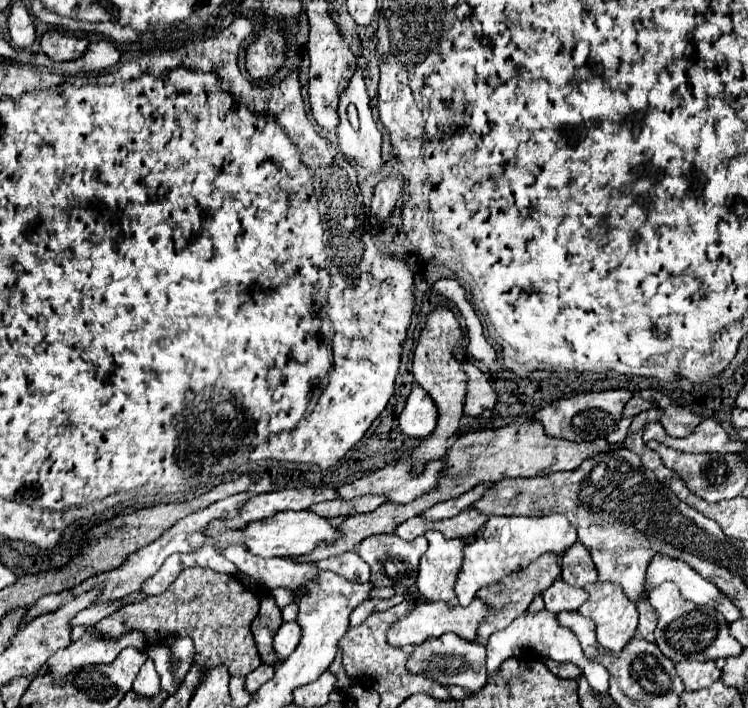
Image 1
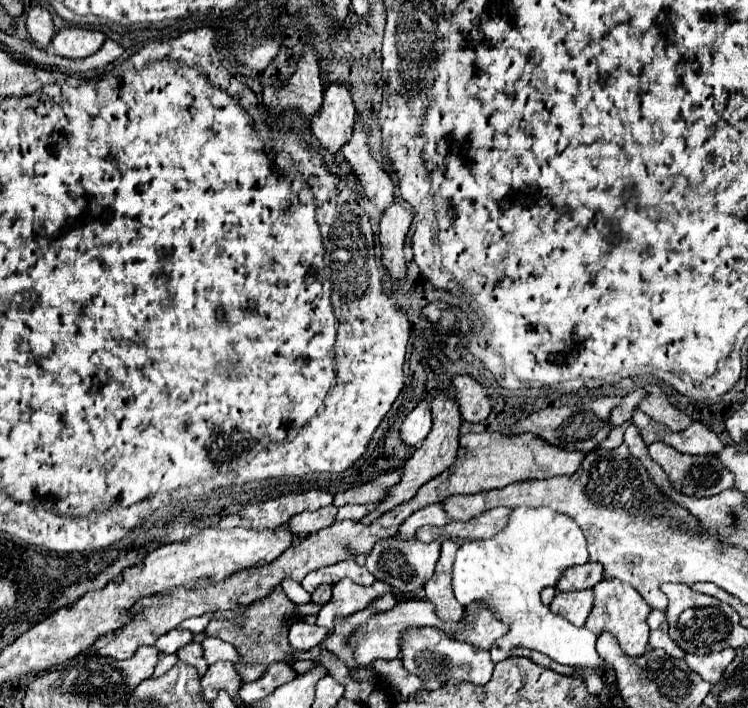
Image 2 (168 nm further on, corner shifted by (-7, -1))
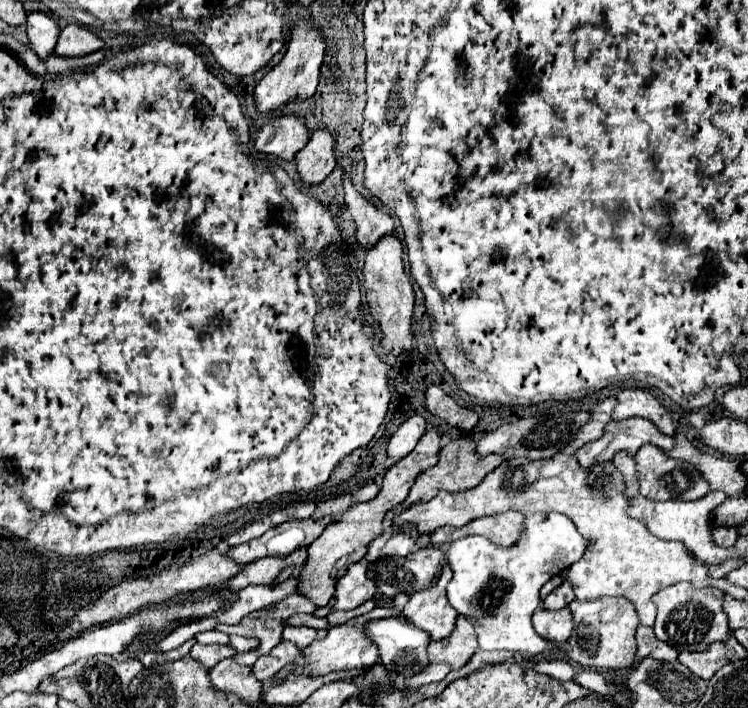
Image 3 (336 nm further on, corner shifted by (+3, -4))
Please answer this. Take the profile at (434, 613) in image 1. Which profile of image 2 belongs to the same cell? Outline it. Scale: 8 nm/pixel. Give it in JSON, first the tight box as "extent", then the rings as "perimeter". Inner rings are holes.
{"extent":[348,599,464,665],"perimeter":[[[418,599],[400,601],[392,609],[372,615],[372,619],[368,619],[368,623],[364,623],[364,627],[358,627],[352,633],[352,637],[348,639],[348,647],[354,647],[354,659],[360,665],[370,665],[376,659],[396,659],[400,655],[400,637],[408,627],[436,627],[446,633],[452,633],[452,631],[464,629],[464,621],[460,621],[460,623],[440,621],[432,609],[432,603],[428,603],[428,601],[418,601]]]}

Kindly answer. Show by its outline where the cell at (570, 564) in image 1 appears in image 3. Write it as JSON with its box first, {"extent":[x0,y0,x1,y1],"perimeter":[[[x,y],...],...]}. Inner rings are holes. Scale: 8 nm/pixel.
{"extent":[544,580,576,610],"perimeter":[[[564,580],[558,588],[554,588],[554,590],[546,596],[544,606],[550,608],[550,610],[558,610],[558,608],[568,606],[574,598],[576,598],[576,594],[574,594],[574,586],[572,586],[568,580]]]}

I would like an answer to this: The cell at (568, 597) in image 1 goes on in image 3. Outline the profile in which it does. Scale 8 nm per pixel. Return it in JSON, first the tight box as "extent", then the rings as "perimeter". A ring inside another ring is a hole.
{"extent":[534,608,574,642],"perimeter":[[[540,608],[534,612],[534,630],[544,638],[566,642],[574,630],[572,614],[568,608],[562,608],[562,610]]]}

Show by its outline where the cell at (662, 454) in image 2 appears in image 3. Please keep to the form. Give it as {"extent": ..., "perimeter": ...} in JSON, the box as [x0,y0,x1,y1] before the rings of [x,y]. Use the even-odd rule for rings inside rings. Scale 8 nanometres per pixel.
{"extent":[636,444,710,500],"perimeter":[[[644,444],[636,454],[638,462],[638,480],[640,480],[640,494],[650,498],[650,500],[664,500],[664,498],[674,498],[674,500],[698,500],[710,492],[710,486],[694,468],[690,462],[676,460],[666,456],[658,446],[654,444]]]}

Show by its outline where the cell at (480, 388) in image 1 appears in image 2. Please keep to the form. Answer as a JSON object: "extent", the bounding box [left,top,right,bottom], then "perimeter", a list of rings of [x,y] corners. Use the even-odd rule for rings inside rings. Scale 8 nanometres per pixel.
{"extent":[452,375,490,423],"perimeter":[[[460,375],[452,379],[456,389],[456,401],[462,413],[462,419],[468,423],[480,423],[490,415],[490,399],[486,397],[486,389],[472,377]]]}

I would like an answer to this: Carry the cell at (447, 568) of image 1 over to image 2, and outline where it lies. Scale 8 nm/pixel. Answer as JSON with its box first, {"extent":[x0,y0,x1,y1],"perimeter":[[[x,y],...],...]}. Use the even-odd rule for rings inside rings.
{"extent":[424,539,464,623],"perimeter":[[[450,539],[442,541],[442,553],[436,563],[436,573],[430,577],[430,581],[424,585],[426,599],[434,605],[436,615],[442,621],[458,623],[464,615],[464,607],[456,601],[452,593],[452,563],[456,555],[458,545]]]}

